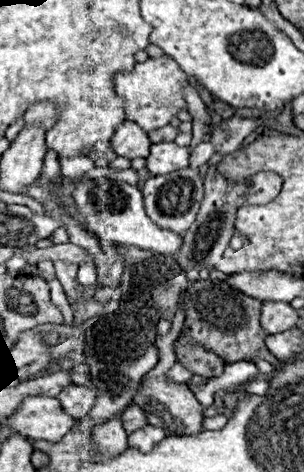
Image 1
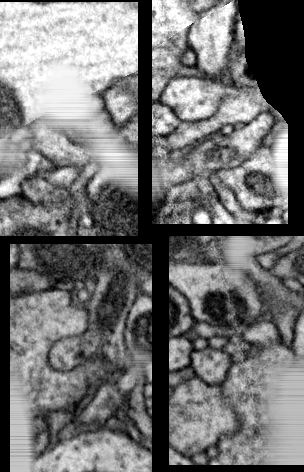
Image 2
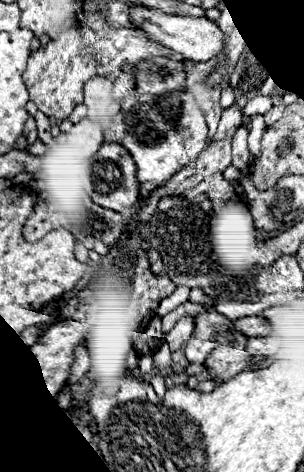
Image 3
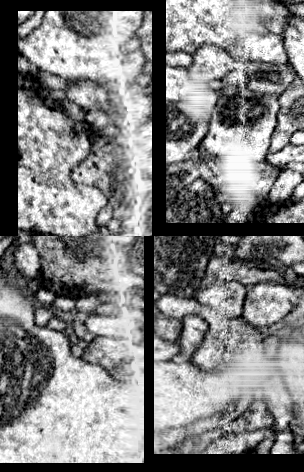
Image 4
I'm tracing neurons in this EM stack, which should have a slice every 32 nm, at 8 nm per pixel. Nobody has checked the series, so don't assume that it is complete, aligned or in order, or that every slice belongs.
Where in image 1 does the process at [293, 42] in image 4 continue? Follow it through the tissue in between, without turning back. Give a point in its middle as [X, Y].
[19, 169]

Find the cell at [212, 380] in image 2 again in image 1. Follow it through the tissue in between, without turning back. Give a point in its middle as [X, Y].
[130, 141]

